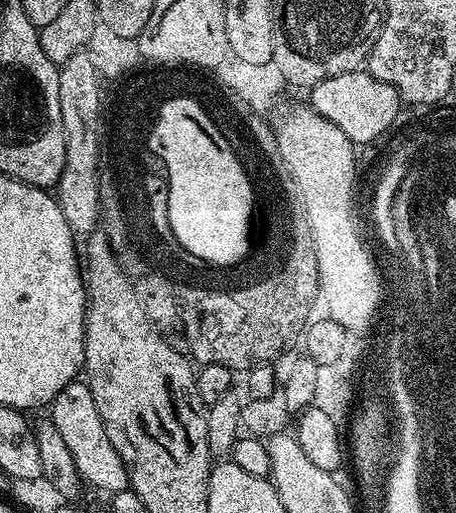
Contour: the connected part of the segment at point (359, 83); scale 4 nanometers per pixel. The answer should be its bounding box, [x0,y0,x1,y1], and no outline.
[308,68,403,144]

